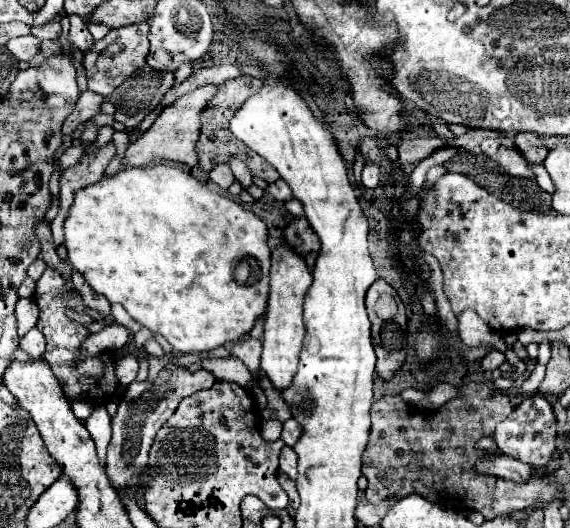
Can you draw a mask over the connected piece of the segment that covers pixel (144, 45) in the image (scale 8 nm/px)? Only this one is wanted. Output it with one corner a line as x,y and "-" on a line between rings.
139,22
139,24
109,30
109,34
103,40
95,42
83,58
89,90
93,90
97,94
103,94
103,96
109,96
109,94
113,94
113,90
117,86
123,84
125,78
129,78
135,70
139,70
145,64
145,56
149,52
147,34
149,34
149,24

